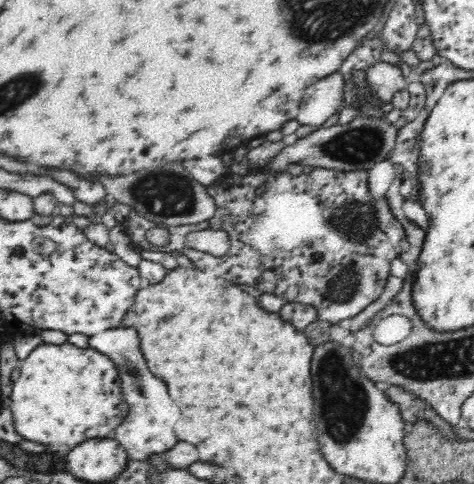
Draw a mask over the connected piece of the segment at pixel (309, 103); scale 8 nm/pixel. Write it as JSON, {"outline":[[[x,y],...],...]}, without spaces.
{"outline":[[[341,73],[316,82],[301,102],[297,116],[300,124],[313,128],[324,127],[326,120],[342,108],[347,82]]]}

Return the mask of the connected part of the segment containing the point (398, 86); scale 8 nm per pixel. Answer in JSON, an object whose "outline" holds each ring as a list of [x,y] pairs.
{"outline":[[[378,62],[375,66],[368,68],[366,73],[382,99],[390,101],[396,92],[408,89],[407,71],[404,66]]]}

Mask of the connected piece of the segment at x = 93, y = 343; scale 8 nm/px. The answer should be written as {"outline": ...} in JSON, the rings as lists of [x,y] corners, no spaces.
{"outline":[[[132,326],[112,328],[102,334],[90,336],[88,346],[108,356],[108,359],[116,366],[120,394],[128,407],[124,422],[120,423],[110,437],[120,441],[126,447],[129,458],[142,460],[151,452],[166,453],[168,450],[174,450],[180,442],[174,426],[178,424],[182,414],[178,410],[178,404],[170,396],[168,384],[156,374],[152,374],[148,360],[142,352],[142,339],[140,339],[139,331]]]}

